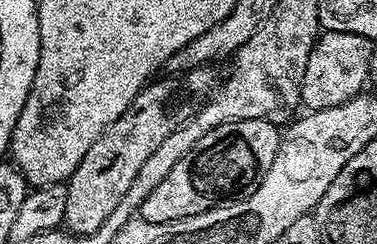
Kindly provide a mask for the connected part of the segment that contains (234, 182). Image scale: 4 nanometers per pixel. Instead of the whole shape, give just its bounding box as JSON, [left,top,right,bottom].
[138,119,281,223]

